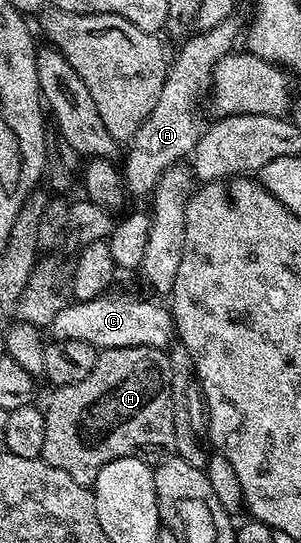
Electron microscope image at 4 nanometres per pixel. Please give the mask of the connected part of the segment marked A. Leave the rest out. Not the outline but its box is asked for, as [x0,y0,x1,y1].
[121,16,241,195]

